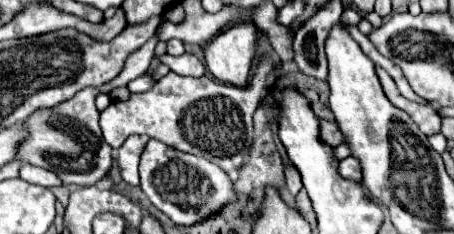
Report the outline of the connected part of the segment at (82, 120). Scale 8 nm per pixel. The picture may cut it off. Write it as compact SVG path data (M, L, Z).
M153 36L143 48L129 54L129 58L125 60L129 64L125 64L121 74L115 80L103 84L101 88L85 88L85 90L77 92L71 100L67 100L67 102L63 102L55 108L37 110L35 114L31 114L29 120L27 120L29 138L19 146L17 158L21 158L27 164L57 172L65 184L93 186L93 184L101 182L113 166L113 150L109 148L109 144L105 144L105 140L101 136L99 112L95 108L95 96L97 94L109 94L113 88L127 86L137 76L147 74L151 58L153 58L155 44L157 44L157 38Z

